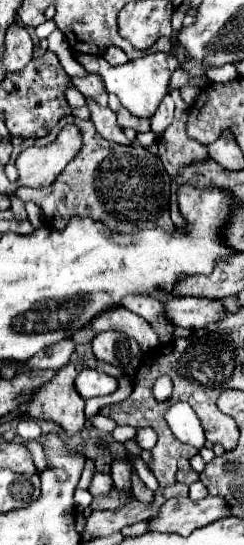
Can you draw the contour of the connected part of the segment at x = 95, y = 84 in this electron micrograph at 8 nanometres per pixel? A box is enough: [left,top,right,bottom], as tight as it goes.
[73,73,107,105]

